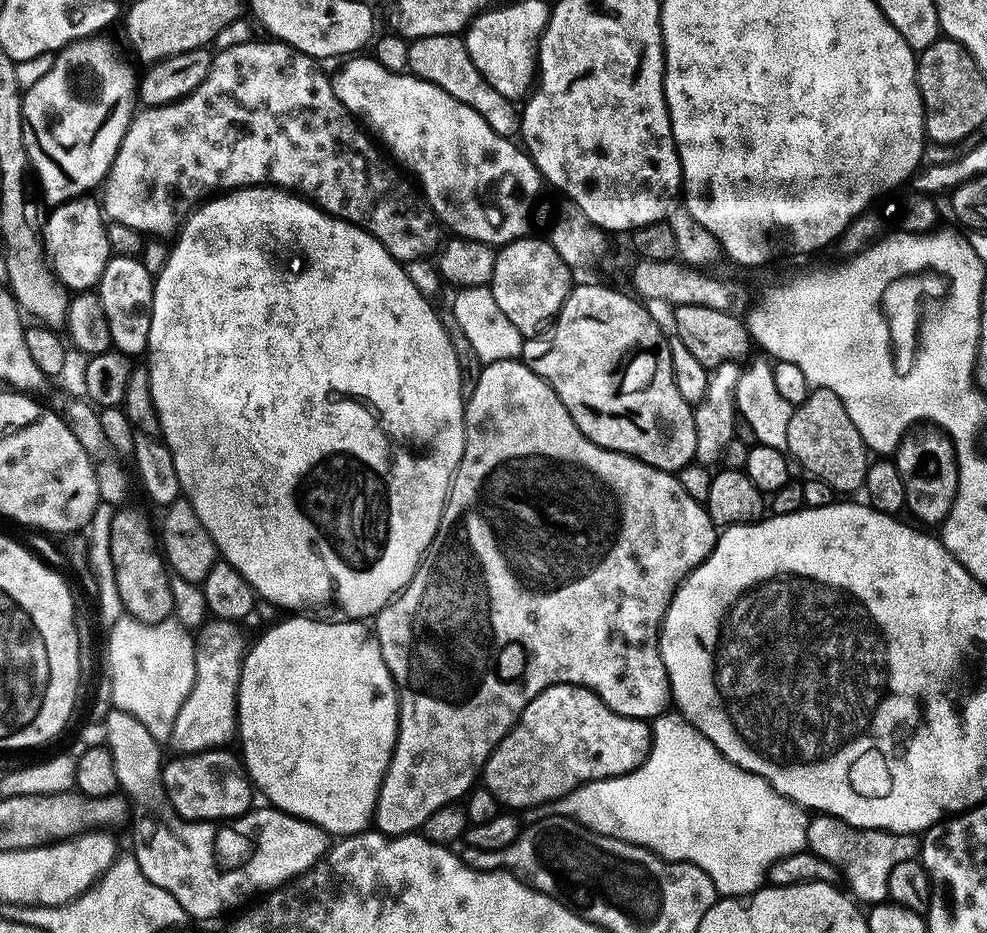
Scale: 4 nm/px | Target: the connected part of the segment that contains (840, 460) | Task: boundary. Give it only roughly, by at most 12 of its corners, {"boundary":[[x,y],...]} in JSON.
{"boundary":[[812,388],[787,455],[833,493],[863,489],[870,453],[842,398]]}

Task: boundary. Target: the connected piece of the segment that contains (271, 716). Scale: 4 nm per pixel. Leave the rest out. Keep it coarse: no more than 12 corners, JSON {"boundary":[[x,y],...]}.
{"boundary":[[292,614],[244,653],[255,791],[373,823],[400,727],[367,623]]}

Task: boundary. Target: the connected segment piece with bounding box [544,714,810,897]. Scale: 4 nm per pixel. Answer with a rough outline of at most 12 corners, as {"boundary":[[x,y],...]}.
{"boundary":[[679,714],[555,816],[751,896],[809,813]]}

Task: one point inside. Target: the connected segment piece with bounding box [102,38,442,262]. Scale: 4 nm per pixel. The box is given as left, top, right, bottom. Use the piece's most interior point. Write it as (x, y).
(266, 115)

